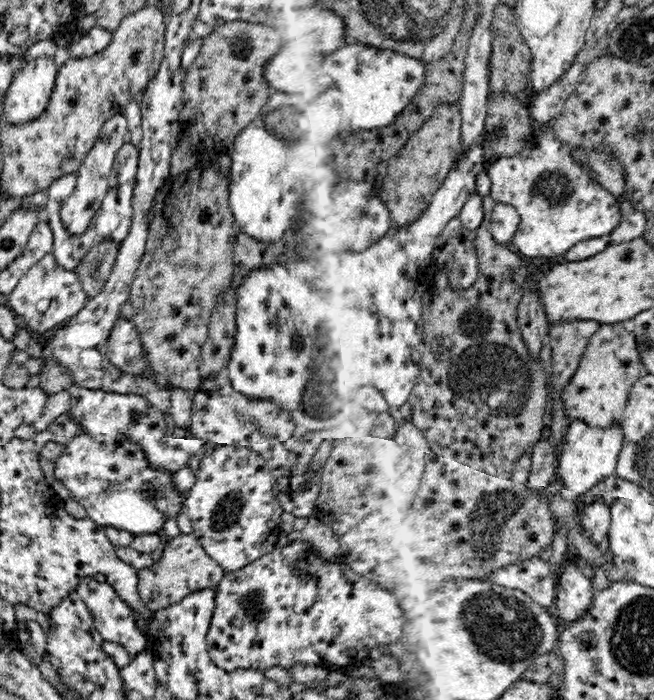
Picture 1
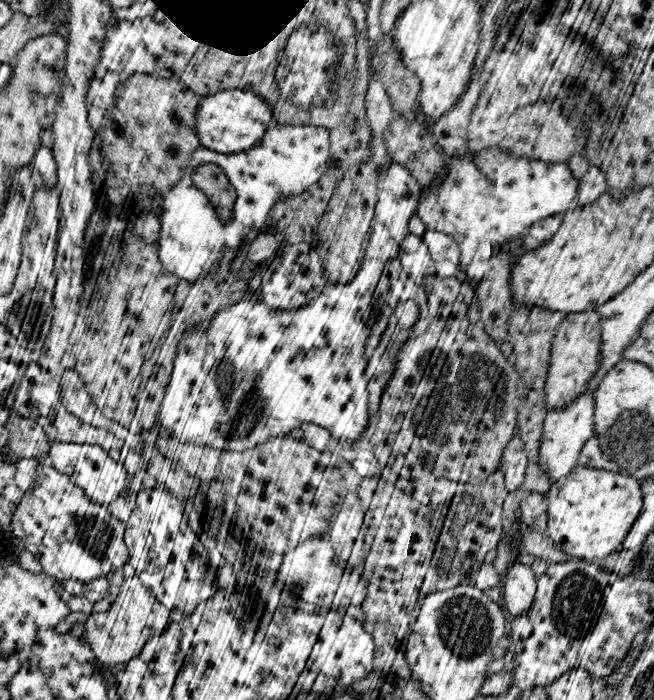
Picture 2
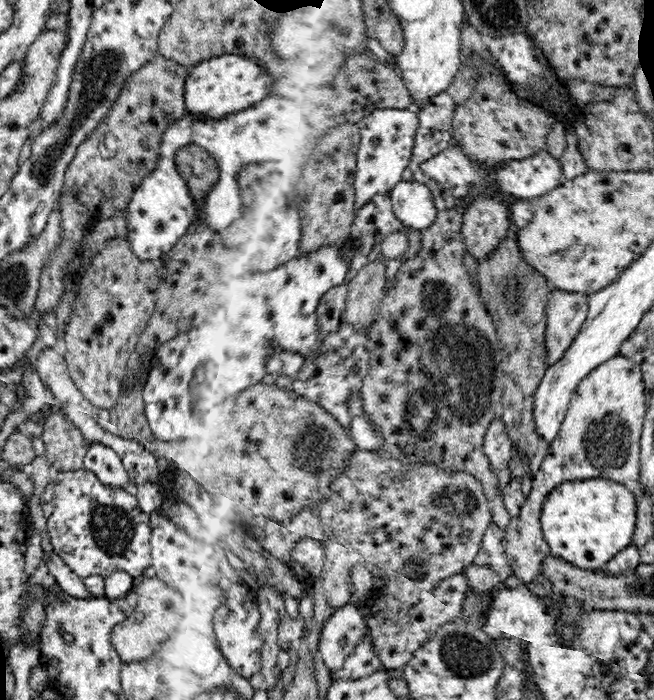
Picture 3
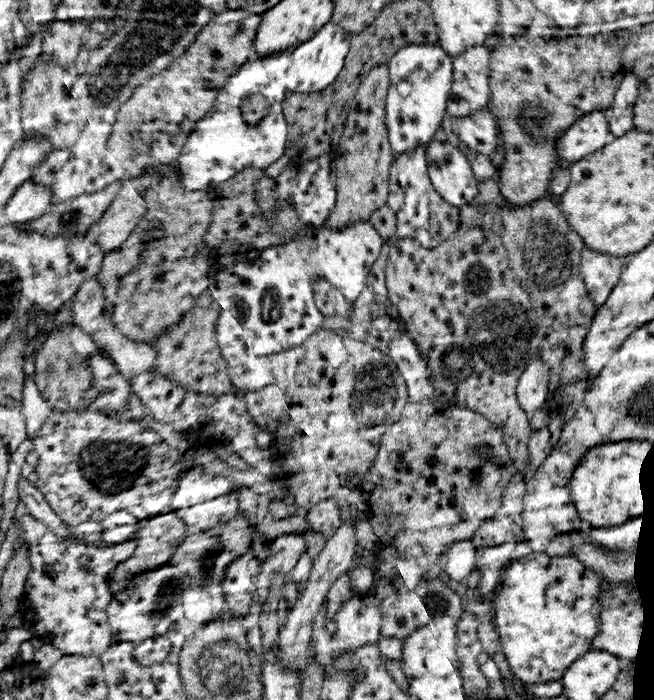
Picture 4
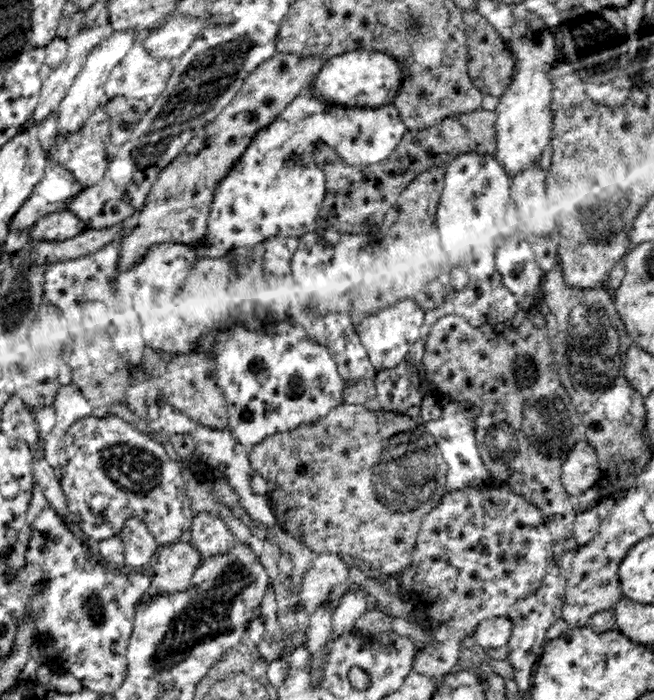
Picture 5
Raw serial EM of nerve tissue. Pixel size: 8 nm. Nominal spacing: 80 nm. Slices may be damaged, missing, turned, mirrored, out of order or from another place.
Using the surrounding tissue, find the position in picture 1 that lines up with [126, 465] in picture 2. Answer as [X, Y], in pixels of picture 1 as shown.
[169, 422]

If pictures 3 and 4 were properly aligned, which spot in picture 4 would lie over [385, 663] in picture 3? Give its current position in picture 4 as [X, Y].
[377, 634]

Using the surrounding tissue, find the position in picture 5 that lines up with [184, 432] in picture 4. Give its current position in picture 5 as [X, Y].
[189, 459]

